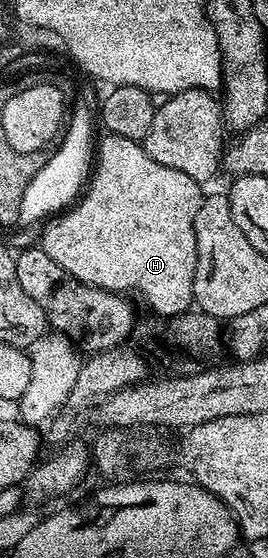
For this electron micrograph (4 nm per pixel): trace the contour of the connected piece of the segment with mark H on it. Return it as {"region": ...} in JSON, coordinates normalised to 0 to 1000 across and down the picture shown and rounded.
{"region":[[[425,238],[381,247],[354,267],[354,301],[310,351],[269,373],[201,387],[164,405],[168,419],[146,432],[146,443],[190,457],[190,464],[205,464],[235,486],[280,493],[280,500],[310,507],[455,529],[515,525],[556,545],[560,557],[590,561],[590,570],[694,561],[724,545],[735,462],[728,385],[743,385],[754,333],[713,321],[713,314],[653,306],[653,299],[578,292],[578,285],[549,278],[530,254],[459,249],[459,242]]]}

